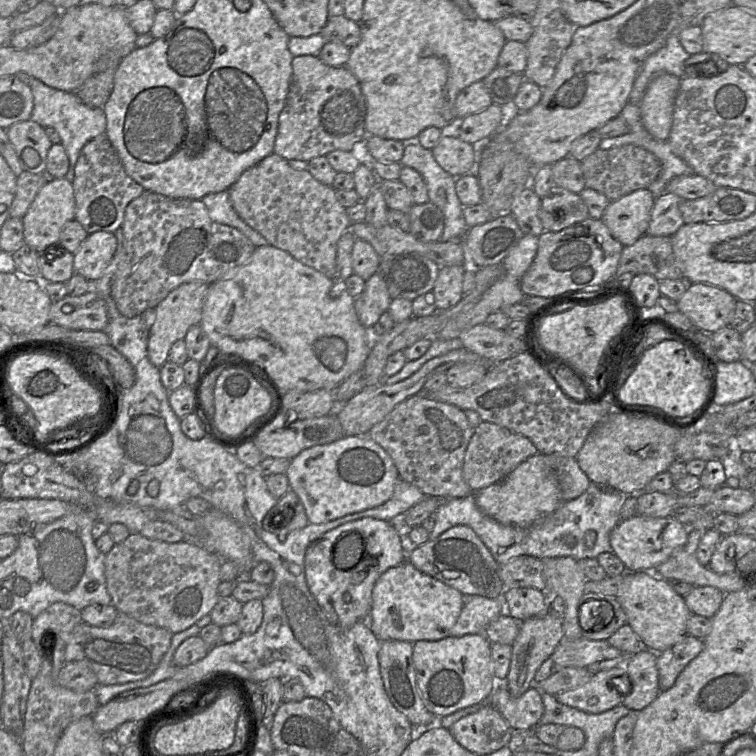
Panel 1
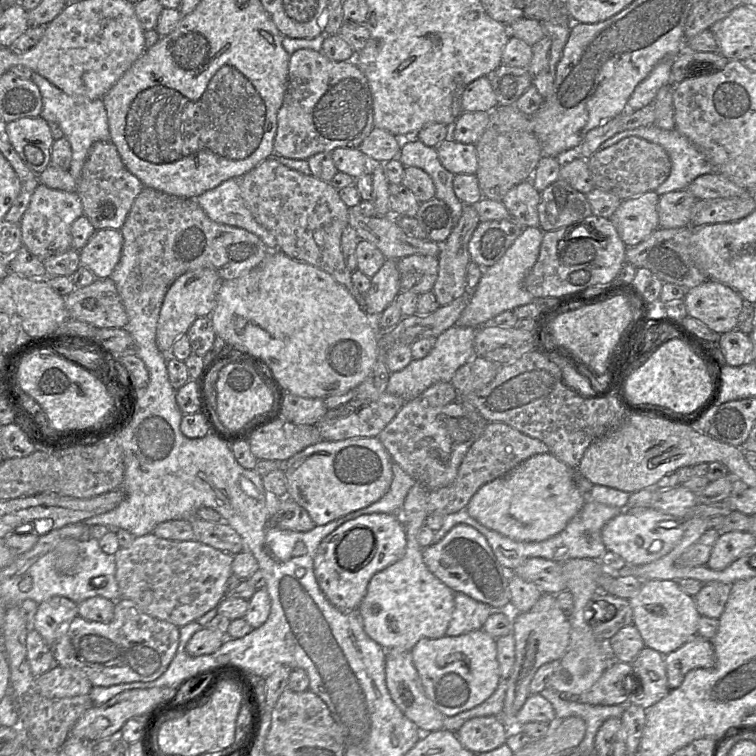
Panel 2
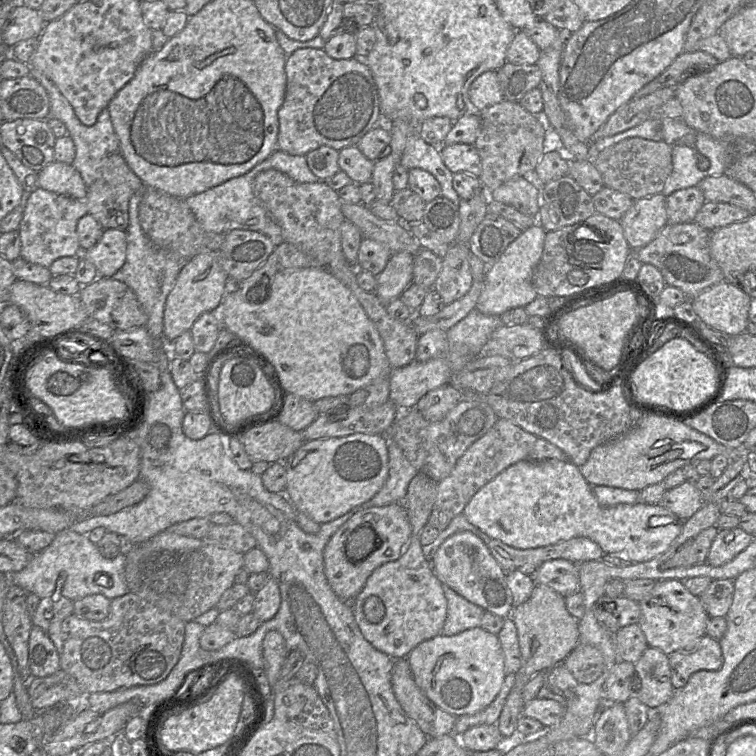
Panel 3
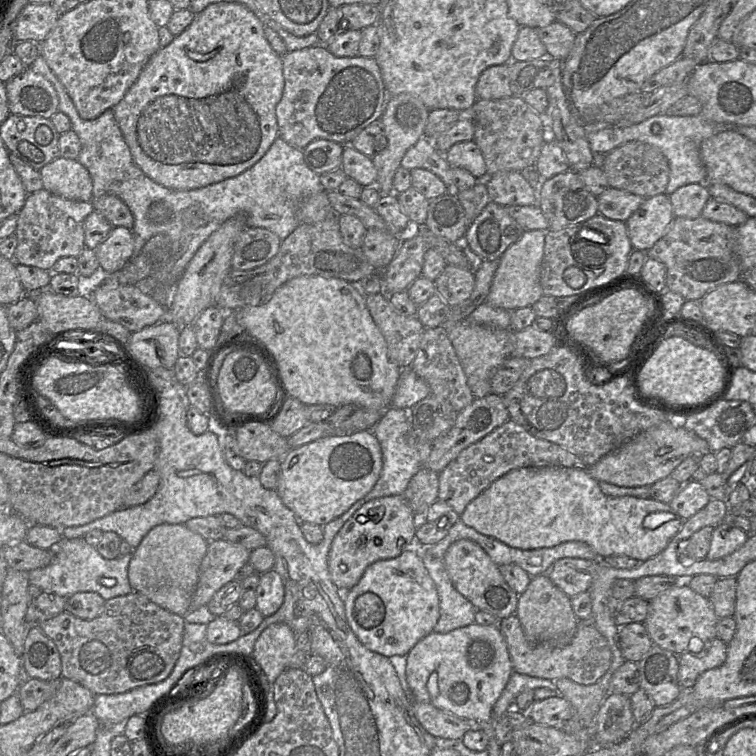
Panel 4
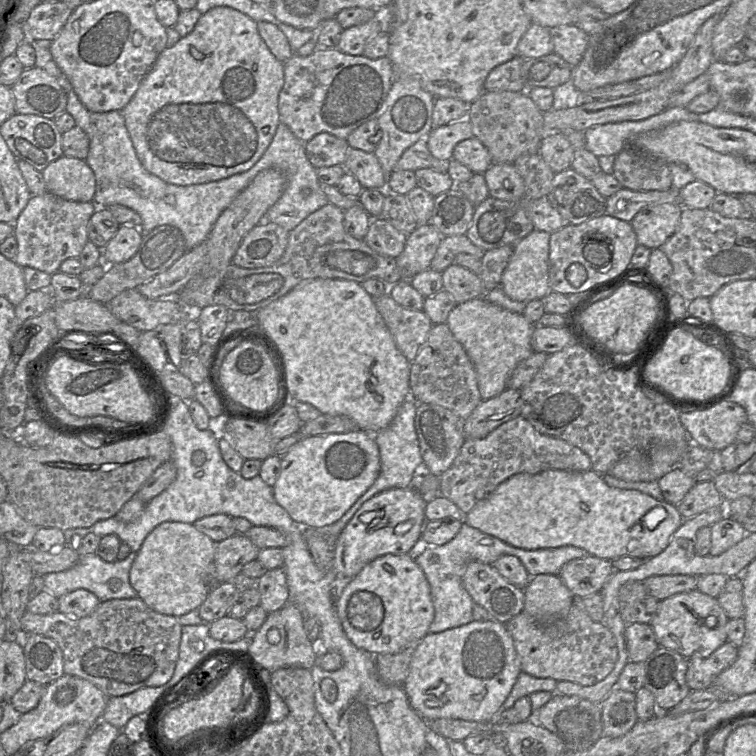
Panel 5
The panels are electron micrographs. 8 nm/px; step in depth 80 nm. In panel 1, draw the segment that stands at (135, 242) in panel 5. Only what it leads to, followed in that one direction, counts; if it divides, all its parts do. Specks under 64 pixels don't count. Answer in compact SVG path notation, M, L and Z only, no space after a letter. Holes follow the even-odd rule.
M113 232L88 233L74 253L74 272L87 280L99 279L110 264L116 248L117 239Z

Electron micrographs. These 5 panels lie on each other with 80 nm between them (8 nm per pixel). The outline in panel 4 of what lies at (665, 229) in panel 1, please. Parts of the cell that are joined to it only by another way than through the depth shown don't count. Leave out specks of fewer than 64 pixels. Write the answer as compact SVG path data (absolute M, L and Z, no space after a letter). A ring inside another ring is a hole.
M692 183L678 188L669 195L675 217L695 219L711 198L705 183Z

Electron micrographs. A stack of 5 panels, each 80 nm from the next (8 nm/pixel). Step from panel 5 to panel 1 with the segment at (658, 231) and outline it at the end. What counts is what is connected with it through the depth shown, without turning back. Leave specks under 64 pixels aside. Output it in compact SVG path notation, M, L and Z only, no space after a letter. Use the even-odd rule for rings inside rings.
M647 189L611 201L601 220L623 246L633 245L646 234L656 197Z

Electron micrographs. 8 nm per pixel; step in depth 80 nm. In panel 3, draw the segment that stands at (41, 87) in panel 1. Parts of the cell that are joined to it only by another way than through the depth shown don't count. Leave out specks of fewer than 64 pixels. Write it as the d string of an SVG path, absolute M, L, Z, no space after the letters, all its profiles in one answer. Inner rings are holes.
M30 68L29 75L35 78L48 94L50 102L49 118L56 118L66 126L68 135L75 144L75 158L71 164L80 173L85 185L90 186L97 177L97 169L100 167L101 160L108 154L120 152L120 142L113 128L108 109L105 108L100 112L93 125L86 126L78 119L69 101L49 78L36 68Z

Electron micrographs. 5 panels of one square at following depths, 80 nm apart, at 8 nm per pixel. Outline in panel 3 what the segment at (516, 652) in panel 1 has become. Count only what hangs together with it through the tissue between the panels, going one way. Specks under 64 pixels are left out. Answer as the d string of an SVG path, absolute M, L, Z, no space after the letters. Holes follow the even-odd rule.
M535 584L530 598L514 607L510 617L517 628L521 667L515 673L515 683L497 722L503 738L509 738L517 729L517 721L523 715L525 705L522 692L528 681L535 674L547 672L561 664L579 643L579 620L568 612L565 597L547 585Z

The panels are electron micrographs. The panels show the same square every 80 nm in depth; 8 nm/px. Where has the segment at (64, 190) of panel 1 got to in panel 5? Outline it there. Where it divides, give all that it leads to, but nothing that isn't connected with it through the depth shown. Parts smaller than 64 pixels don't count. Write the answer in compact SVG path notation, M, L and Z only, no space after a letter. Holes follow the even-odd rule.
M52 193L31 195L28 204L14 223L14 235L18 251L14 261L20 267L32 267L48 274L59 271L61 263L68 258L78 258L88 240L88 224L93 213L99 208L94 201L76 202L63 199Z

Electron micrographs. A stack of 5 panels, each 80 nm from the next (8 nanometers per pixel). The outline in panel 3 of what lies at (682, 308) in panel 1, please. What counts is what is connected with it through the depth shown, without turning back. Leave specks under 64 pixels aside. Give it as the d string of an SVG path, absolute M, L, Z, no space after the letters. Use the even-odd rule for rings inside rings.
M725 280L688 299L699 319L712 328L730 336L746 331L752 298L738 285Z

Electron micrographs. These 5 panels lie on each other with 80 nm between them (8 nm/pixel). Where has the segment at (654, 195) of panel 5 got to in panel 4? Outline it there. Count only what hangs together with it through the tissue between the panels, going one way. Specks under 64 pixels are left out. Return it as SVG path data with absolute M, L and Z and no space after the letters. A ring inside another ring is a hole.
M610 187L597 196L598 214L626 222L645 200L645 197Z

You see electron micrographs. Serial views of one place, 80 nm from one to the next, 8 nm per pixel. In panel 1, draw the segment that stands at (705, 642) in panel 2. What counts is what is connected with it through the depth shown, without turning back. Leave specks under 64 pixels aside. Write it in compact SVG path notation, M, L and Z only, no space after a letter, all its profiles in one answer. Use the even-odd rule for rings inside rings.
M686 635L671 648L657 653L660 691L670 689L684 668L700 654L703 648L703 639Z

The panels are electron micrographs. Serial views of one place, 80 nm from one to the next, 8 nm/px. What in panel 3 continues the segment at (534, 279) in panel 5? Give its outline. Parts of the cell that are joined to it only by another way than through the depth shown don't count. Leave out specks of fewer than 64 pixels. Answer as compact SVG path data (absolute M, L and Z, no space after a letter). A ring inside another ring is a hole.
M538 223L523 229L500 258L487 267L483 289L475 309L485 315L500 316L510 309L524 308L538 297L532 284L532 276L542 257L546 232Z

